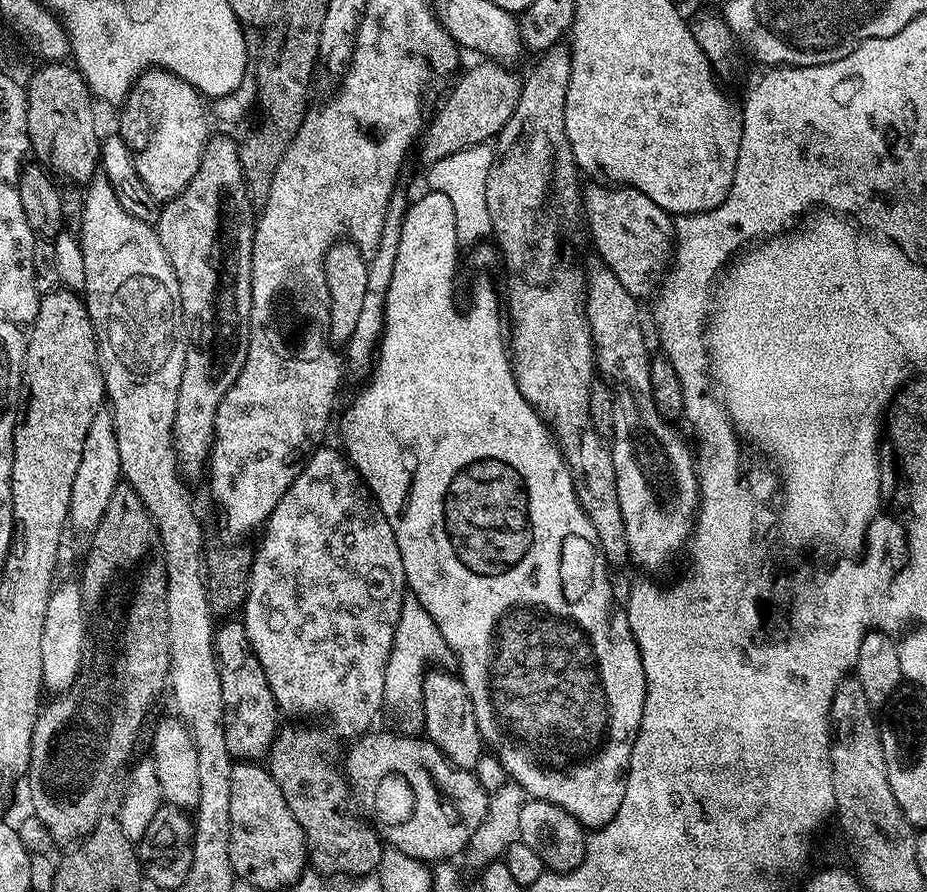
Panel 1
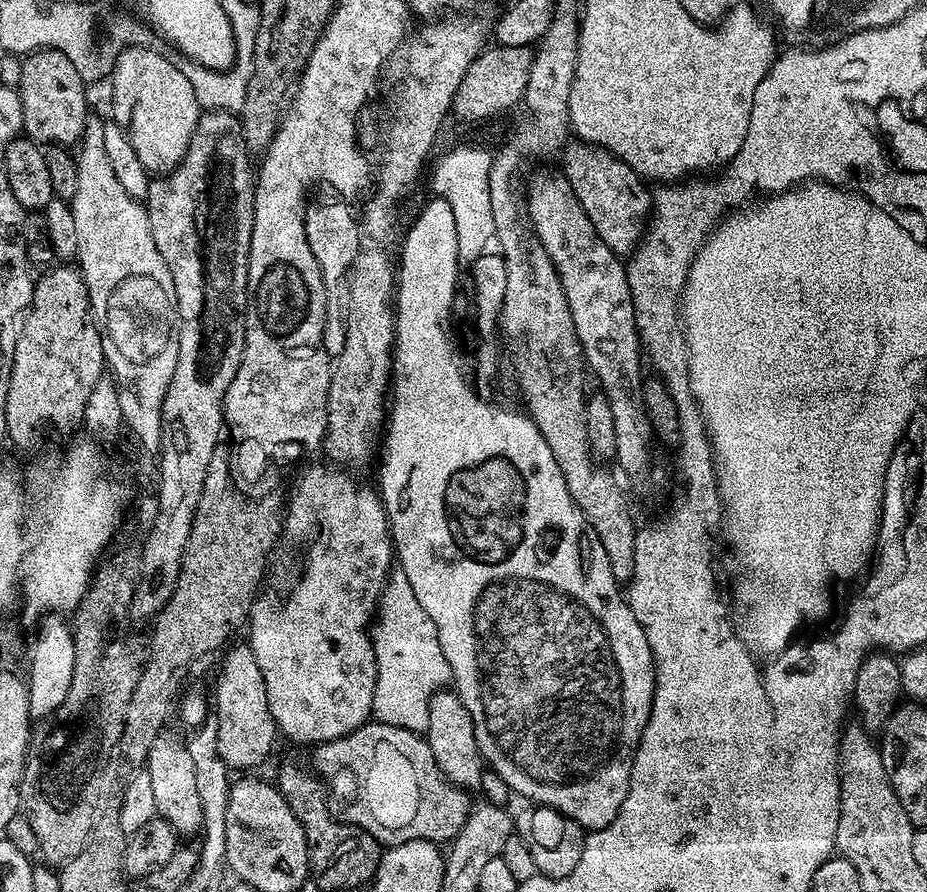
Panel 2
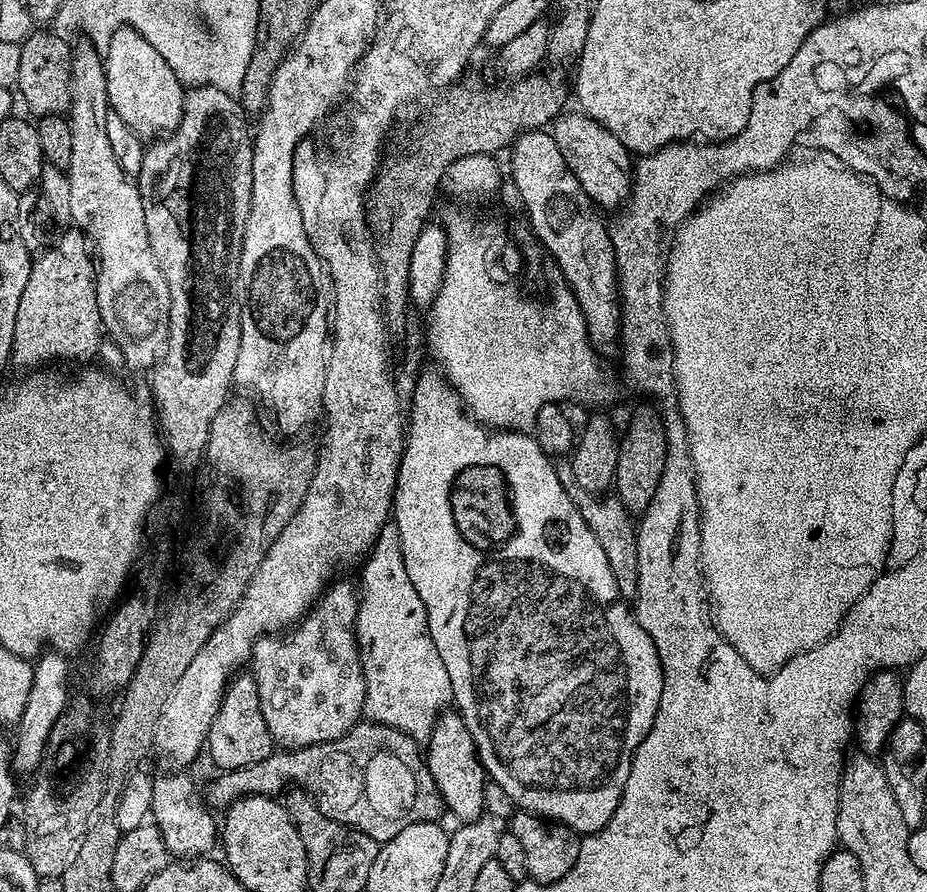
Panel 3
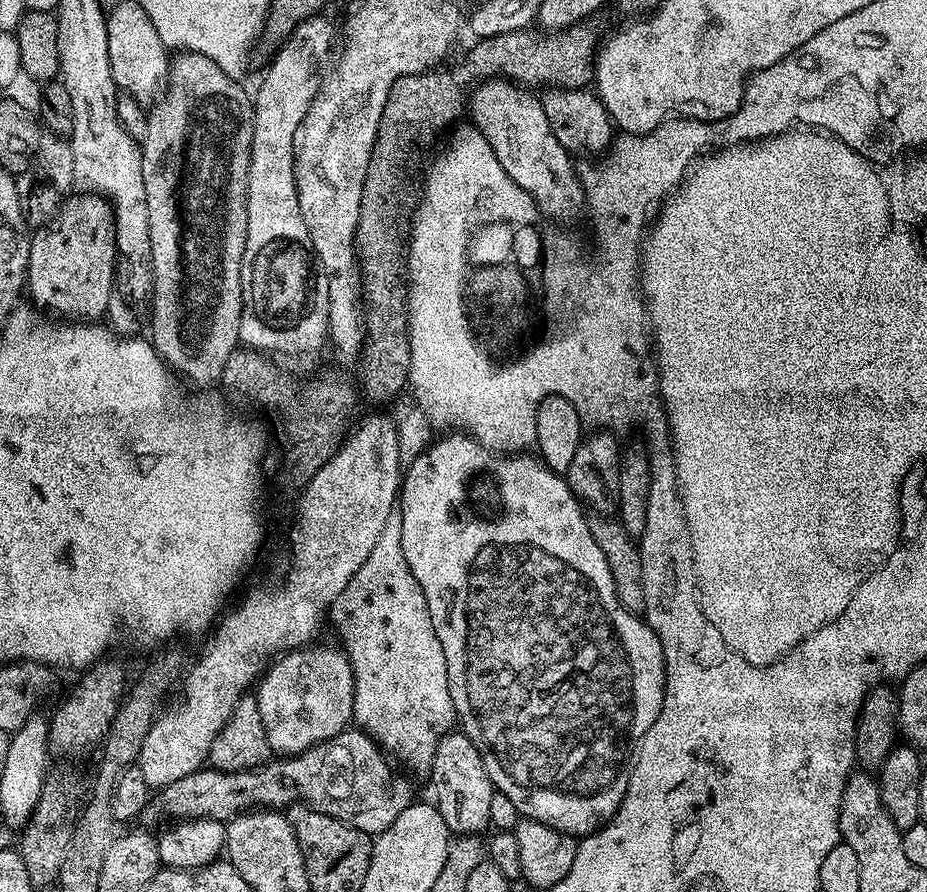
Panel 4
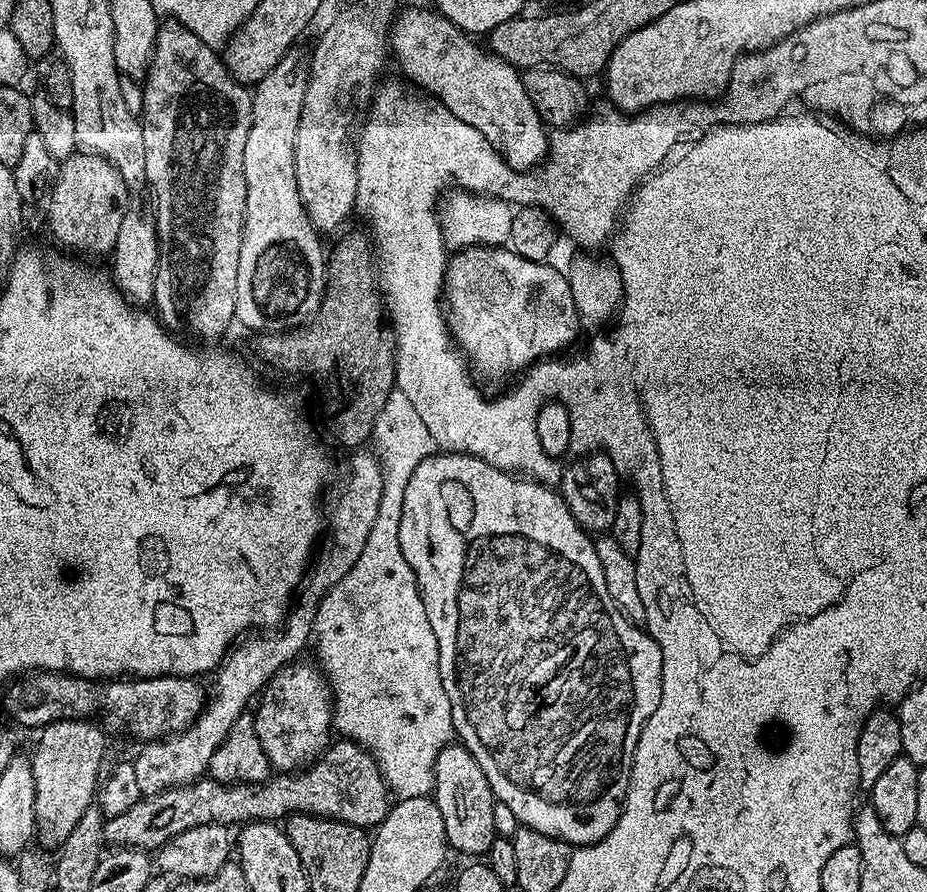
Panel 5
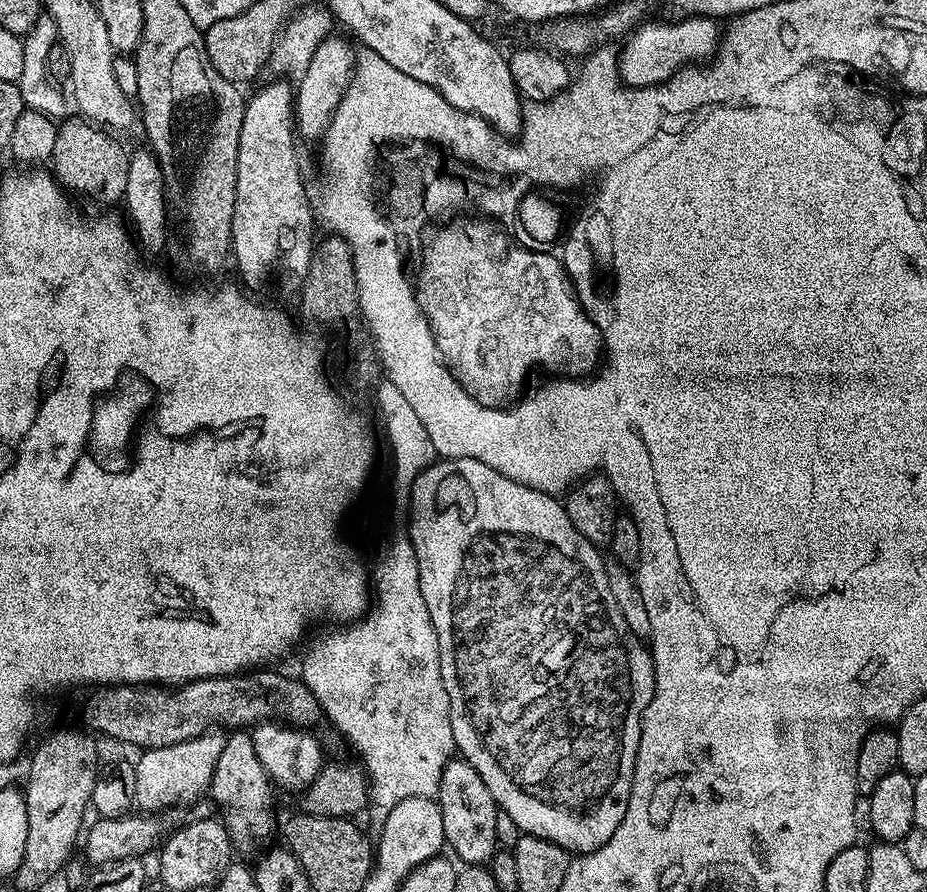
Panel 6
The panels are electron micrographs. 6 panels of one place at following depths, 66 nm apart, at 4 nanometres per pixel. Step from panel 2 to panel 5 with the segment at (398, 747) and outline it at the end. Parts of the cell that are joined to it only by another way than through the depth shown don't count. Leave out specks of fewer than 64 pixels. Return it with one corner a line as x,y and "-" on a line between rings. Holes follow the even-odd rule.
353,740
337,741
307,768
269,775
261,784
220,784
211,778
201,778
181,788
168,788
156,796
143,797
126,814
113,816
105,823
104,839
111,843
113,840
116,848
138,848
152,854
167,840
182,834
182,830
194,830
194,826
280,822
297,814
324,816
365,830
375,829
388,813
389,787
367,749

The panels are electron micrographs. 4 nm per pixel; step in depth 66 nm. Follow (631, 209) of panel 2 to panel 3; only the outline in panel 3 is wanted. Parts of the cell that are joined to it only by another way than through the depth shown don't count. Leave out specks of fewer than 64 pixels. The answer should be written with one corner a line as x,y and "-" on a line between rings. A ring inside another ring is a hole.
579,110
565,111
556,117
550,125
554,142
558,142
558,150
562,150
562,158
566,158
566,166
582,184
582,190
592,199
597,209
619,209
632,195
632,177
634,160
628,148
610,134
598,122
585,116

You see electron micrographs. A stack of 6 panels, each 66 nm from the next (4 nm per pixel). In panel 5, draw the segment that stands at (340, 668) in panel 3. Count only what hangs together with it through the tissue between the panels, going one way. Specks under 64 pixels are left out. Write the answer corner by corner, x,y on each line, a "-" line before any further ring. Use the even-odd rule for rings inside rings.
300,663
281,668
268,681
254,711
262,750
266,750
268,763
277,773
298,772
319,760
330,747
328,735
334,732
332,690
328,681
315,663

